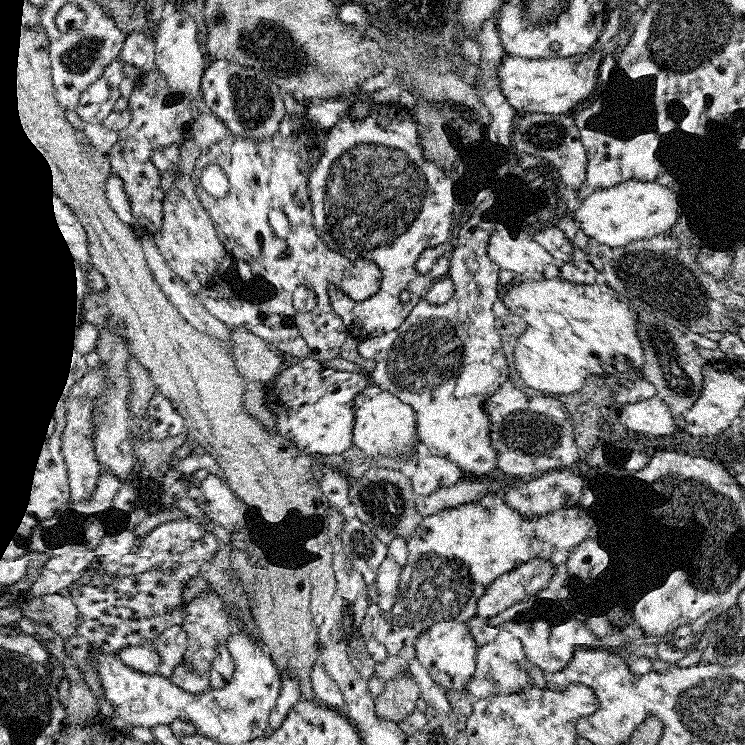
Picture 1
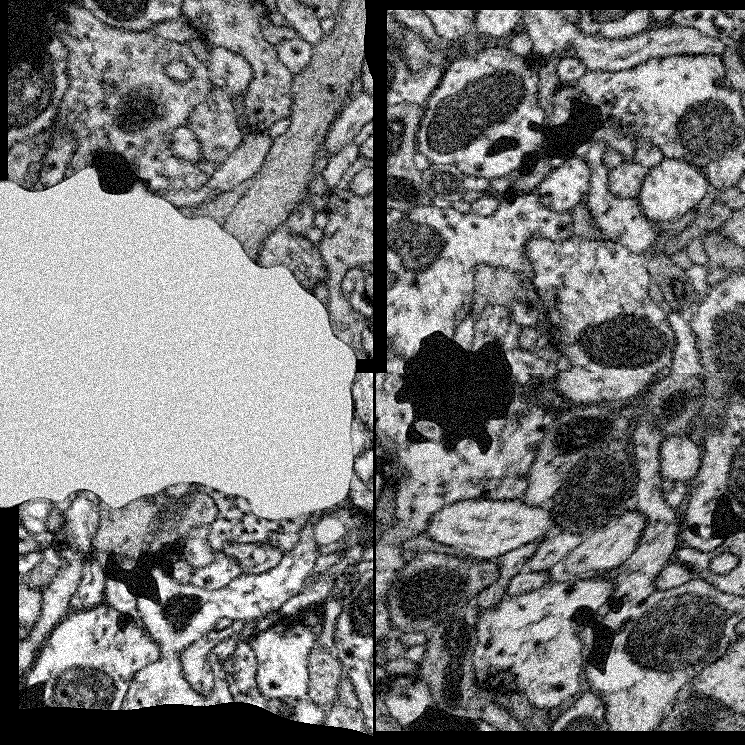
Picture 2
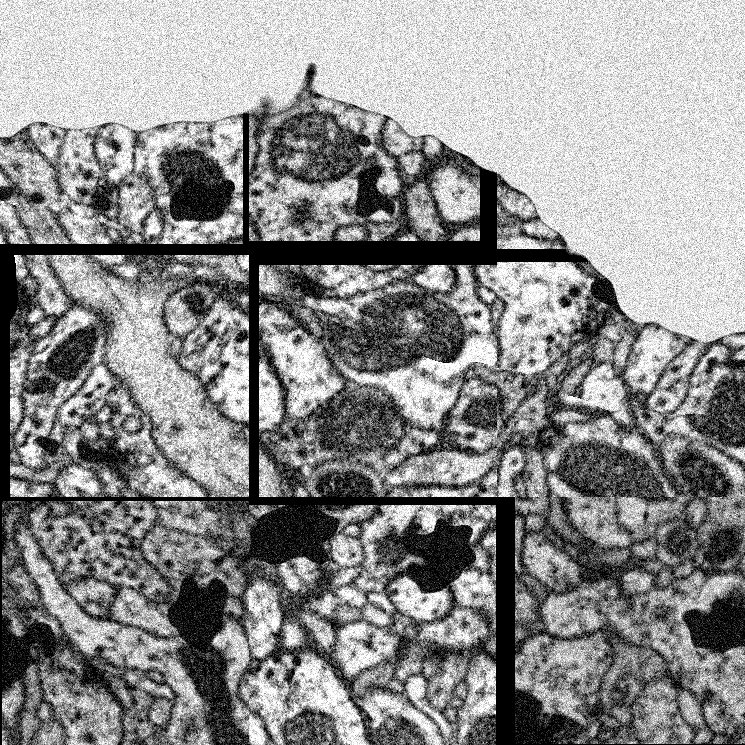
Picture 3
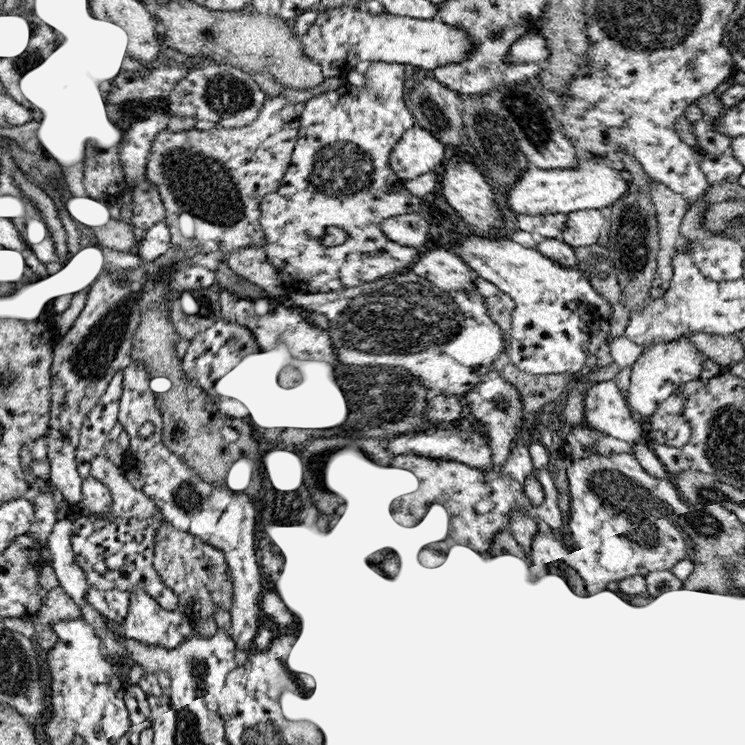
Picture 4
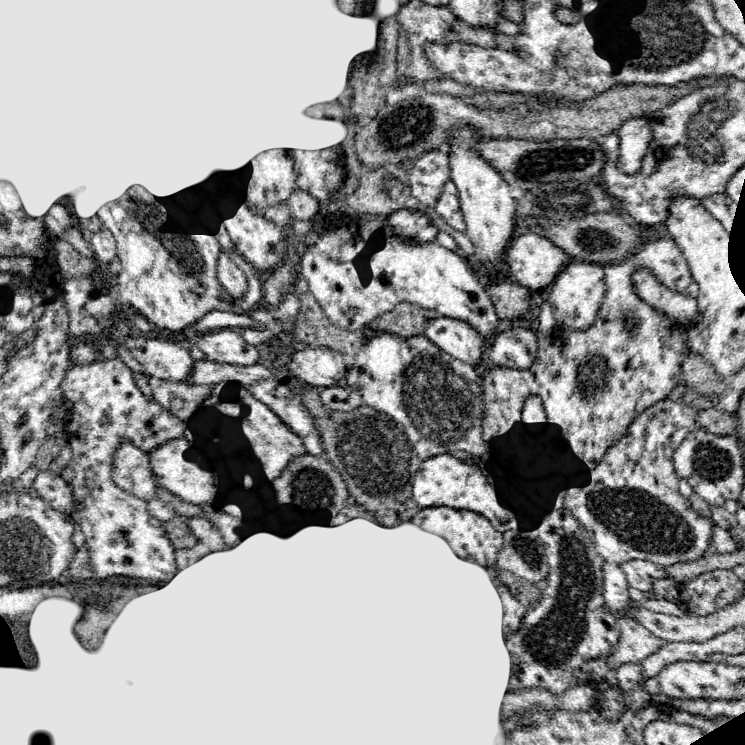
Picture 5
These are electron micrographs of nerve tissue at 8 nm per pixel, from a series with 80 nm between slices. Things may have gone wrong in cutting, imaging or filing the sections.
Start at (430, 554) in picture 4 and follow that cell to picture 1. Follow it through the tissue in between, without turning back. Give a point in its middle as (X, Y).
(449, 655)

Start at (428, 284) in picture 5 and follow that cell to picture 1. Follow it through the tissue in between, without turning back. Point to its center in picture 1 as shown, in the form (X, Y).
(576, 328)

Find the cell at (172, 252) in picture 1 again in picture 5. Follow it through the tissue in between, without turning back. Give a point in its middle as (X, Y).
(640, 576)

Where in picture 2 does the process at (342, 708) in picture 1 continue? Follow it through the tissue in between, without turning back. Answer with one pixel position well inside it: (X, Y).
(92, 592)

